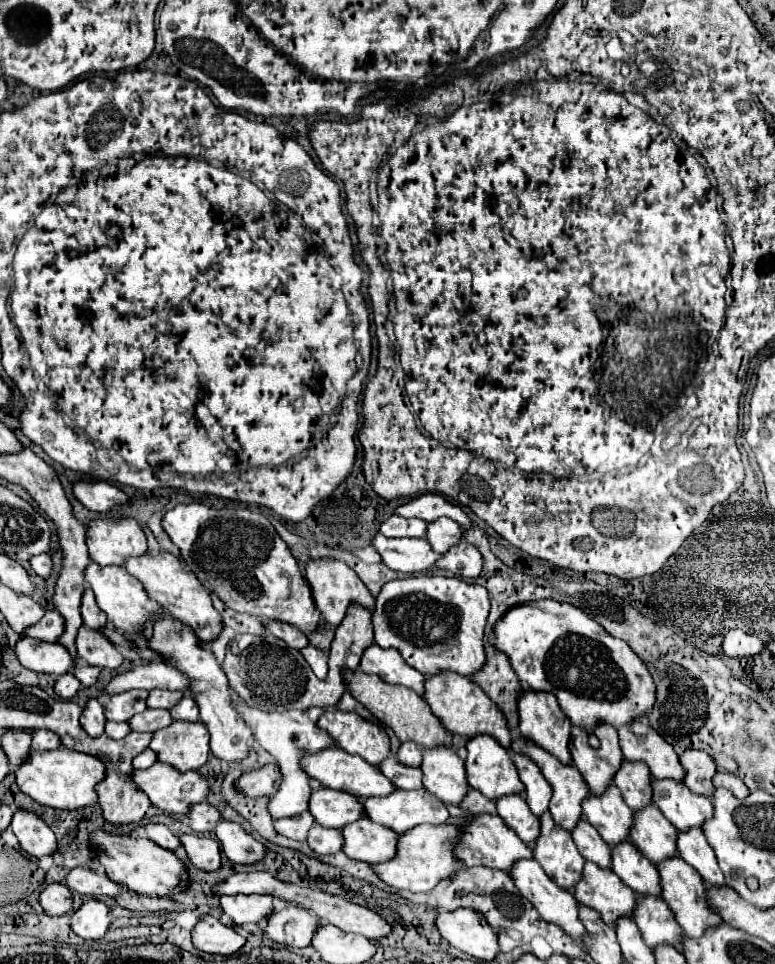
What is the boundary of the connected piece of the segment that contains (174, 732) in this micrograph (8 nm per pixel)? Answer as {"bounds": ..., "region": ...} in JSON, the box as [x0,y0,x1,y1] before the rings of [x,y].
{"bounds":[148,721,210,773],"region":[[[174,721],[170,727],[156,731],[148,747],[156,753],[160,763],[168,763],[174,769],[184,773],[184,771],[198,771],[206,763],[206,757],[210,753],[208,741],[210,741],[210,735],[206,733],[206,725],[190,723],[190,721],[186,721],[186,723],[184,721]]]}

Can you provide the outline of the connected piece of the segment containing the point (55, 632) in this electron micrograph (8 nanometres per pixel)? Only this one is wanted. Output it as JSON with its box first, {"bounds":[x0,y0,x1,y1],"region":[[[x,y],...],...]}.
{"bounds":[24,611,62,641],"region":[[[46,611],[40,621],[26,627],[24,635],[40,641],[56,641],[62,635],[62,617],[56,611]]]}

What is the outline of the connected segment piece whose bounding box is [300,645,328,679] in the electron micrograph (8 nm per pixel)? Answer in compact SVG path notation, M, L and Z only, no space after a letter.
M306 645L300 653L304 655L306 663L312 667L314 675L318 675L320 679L324 679L326 673L328 673L328 657L320 649L316 649L314 645Z

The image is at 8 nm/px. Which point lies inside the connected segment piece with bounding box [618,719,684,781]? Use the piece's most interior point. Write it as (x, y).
(639, 742)

